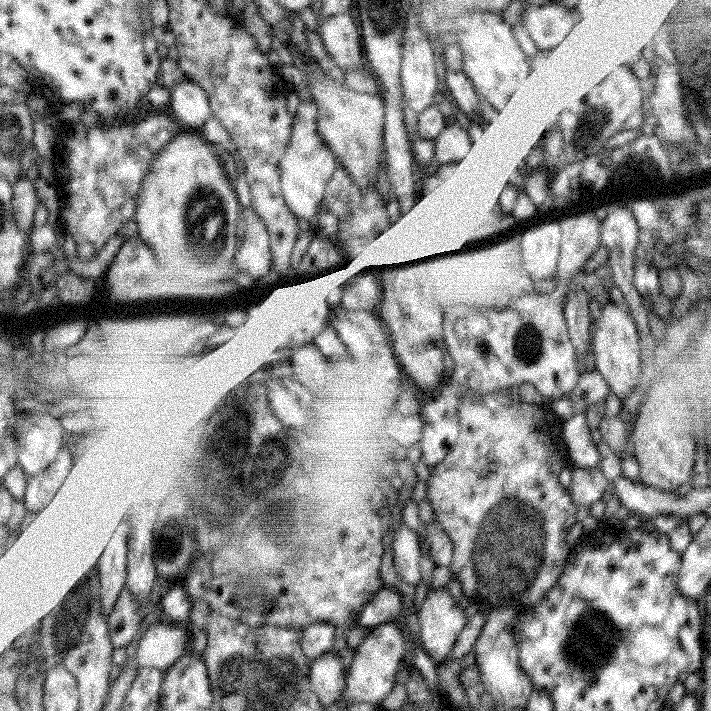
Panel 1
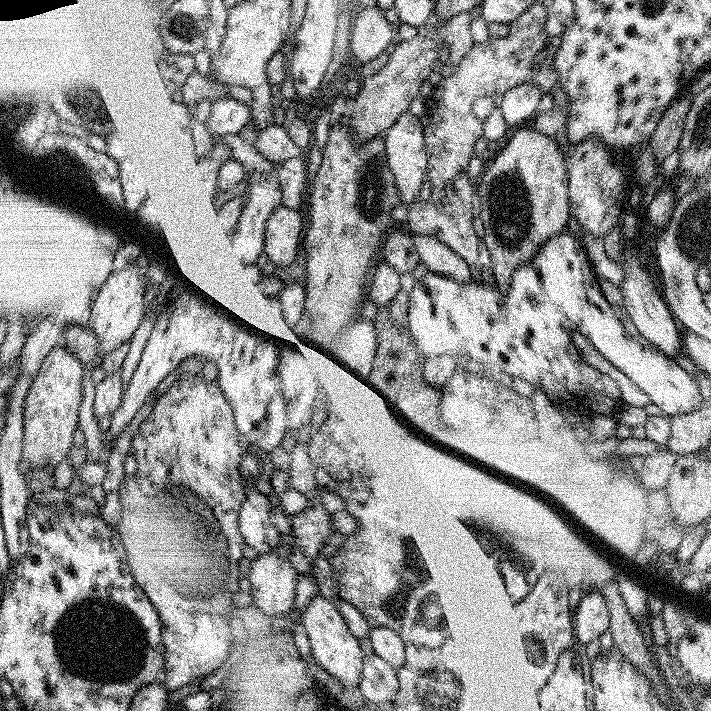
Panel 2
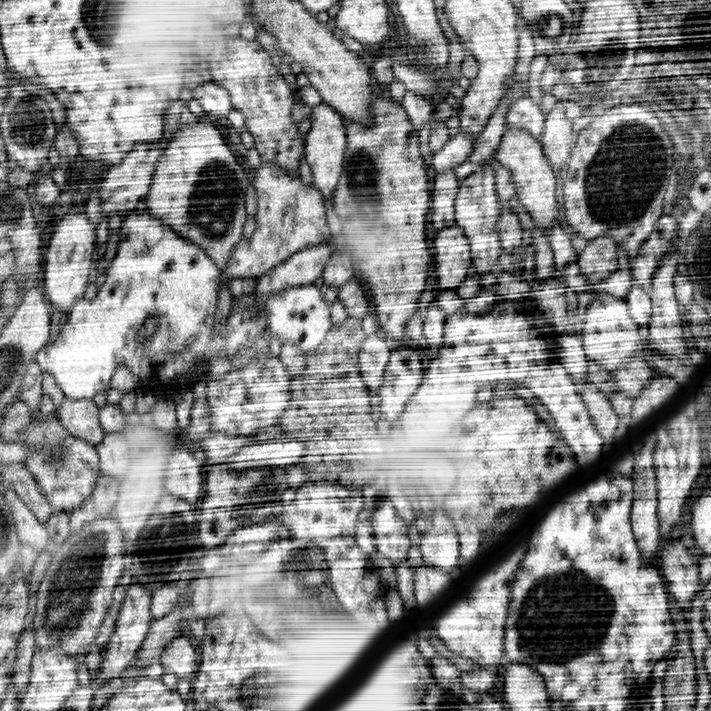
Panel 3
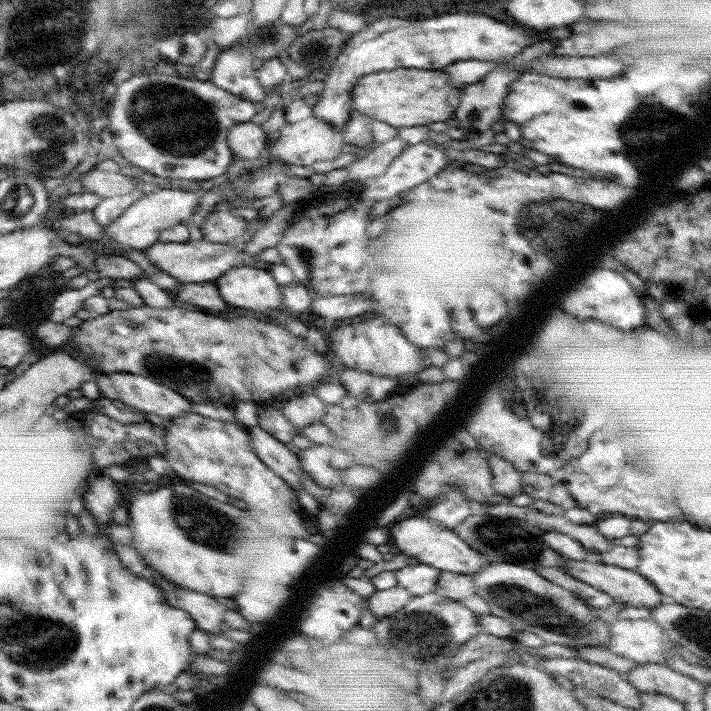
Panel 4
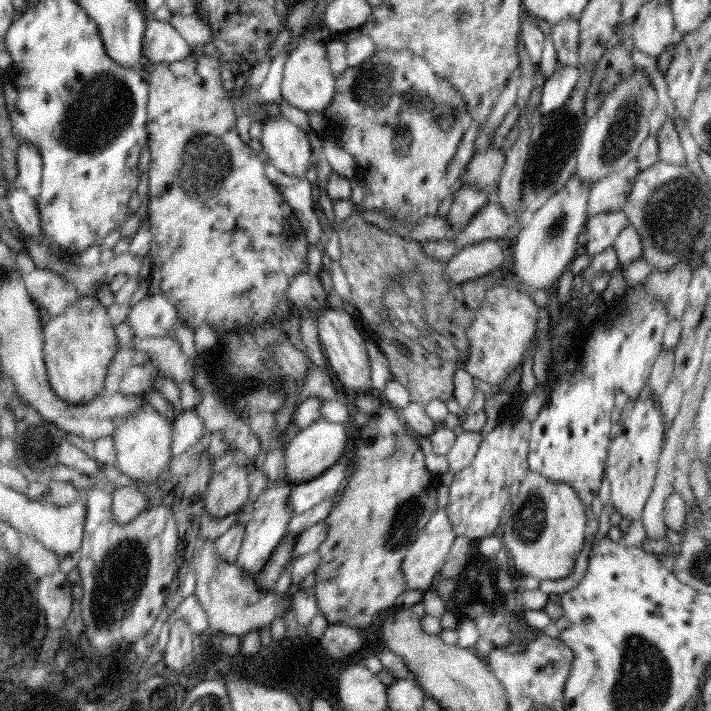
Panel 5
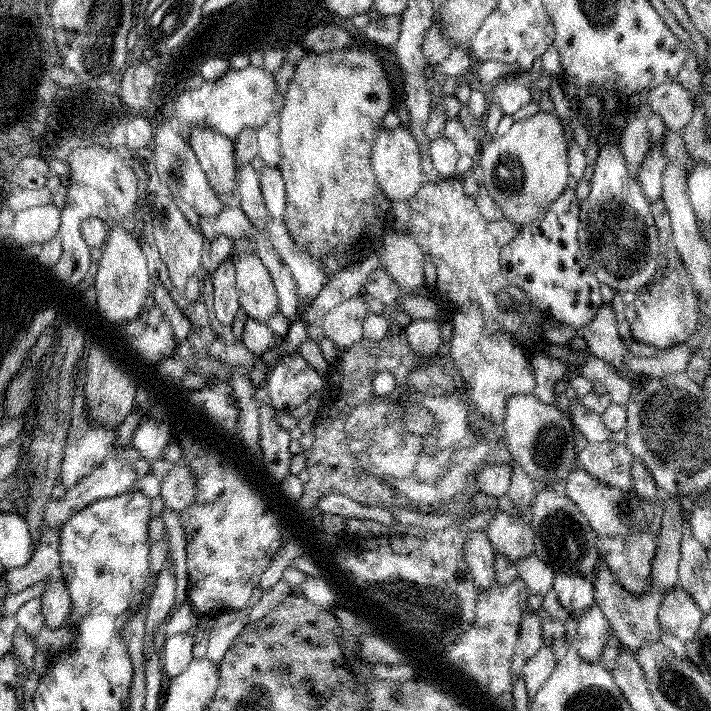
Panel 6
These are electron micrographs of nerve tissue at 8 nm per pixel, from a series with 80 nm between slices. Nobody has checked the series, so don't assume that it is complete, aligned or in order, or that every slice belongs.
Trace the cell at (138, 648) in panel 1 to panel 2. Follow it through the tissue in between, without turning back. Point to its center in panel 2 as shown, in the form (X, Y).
(591, 620)

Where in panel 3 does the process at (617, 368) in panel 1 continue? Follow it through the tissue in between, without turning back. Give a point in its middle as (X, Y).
(612, 336)

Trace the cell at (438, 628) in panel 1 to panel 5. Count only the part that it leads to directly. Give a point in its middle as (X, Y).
(286, 143)

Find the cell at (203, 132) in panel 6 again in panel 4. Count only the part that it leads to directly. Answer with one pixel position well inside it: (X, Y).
(191, 261)

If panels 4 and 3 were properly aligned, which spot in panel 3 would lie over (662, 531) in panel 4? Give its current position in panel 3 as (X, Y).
(178, 703)

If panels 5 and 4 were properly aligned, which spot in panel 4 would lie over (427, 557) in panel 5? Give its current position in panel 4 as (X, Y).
(134, 393)

